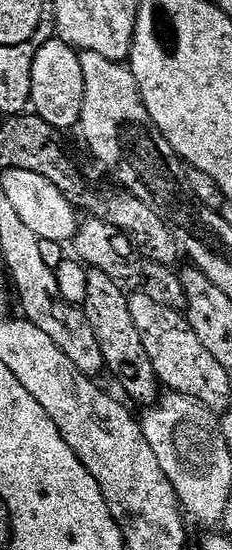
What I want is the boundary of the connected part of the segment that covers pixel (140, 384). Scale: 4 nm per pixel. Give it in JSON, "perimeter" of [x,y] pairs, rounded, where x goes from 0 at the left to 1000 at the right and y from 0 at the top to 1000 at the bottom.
{"perimeter":[[[375,489],[371,502],[375,544],[358,562],[427,618],[427,633],[444,633],[444,655],[466,678],[487,678],[522,693],[543,716],[534,722],[560,733],[595,731],[608,742],[655,740],[685,724],[677,678],[634,647],[634,633],[616,629],[616,618],[599,611],[599,596],[582,596],[582,582],[565,582],[556,535],[522,529],[526,515],[461,502],[461,495]]]}

